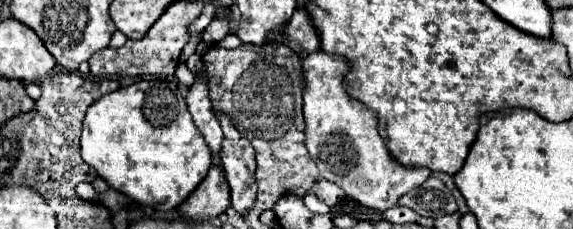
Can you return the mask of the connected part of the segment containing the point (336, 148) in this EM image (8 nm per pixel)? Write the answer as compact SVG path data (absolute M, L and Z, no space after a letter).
M323 50L313 52L303 60L303 74L307 82L303 92L305 146L323 178L341 186L349 198L363 206L383 212L397 206L399 198L415 186L421 186L431 172L427 168L405 168L391 158L377 132L377 114L347 94L347 72L349 62L345 62L345 58Z

